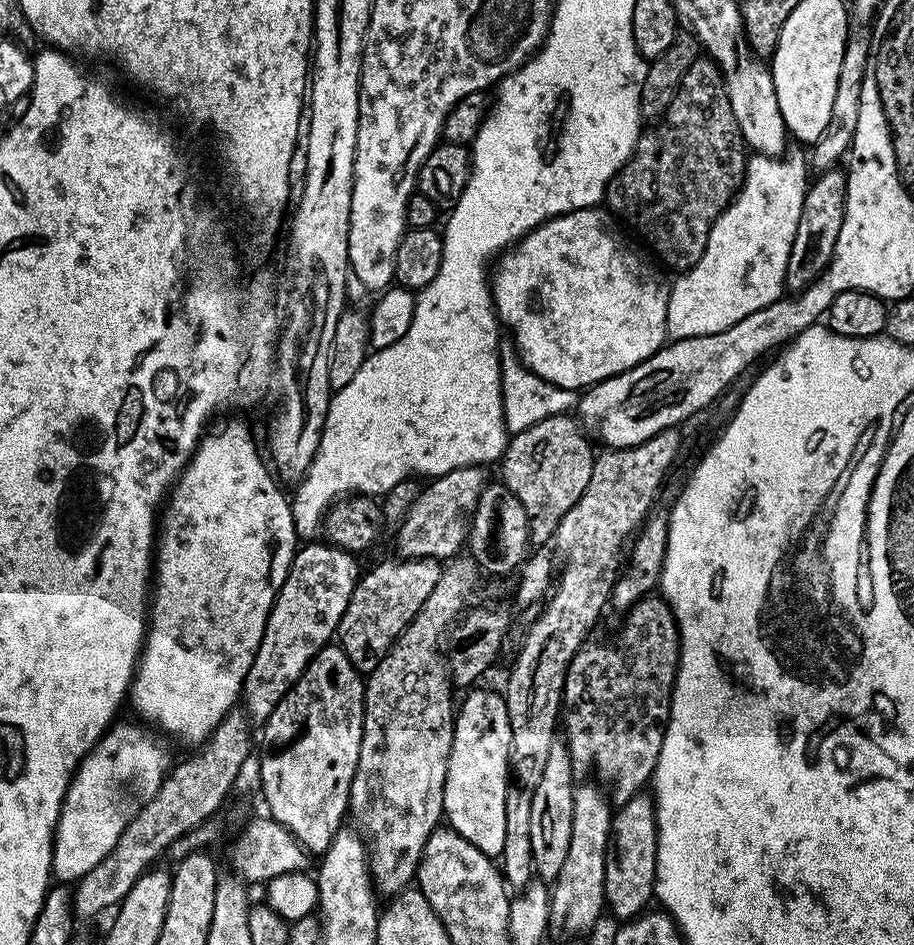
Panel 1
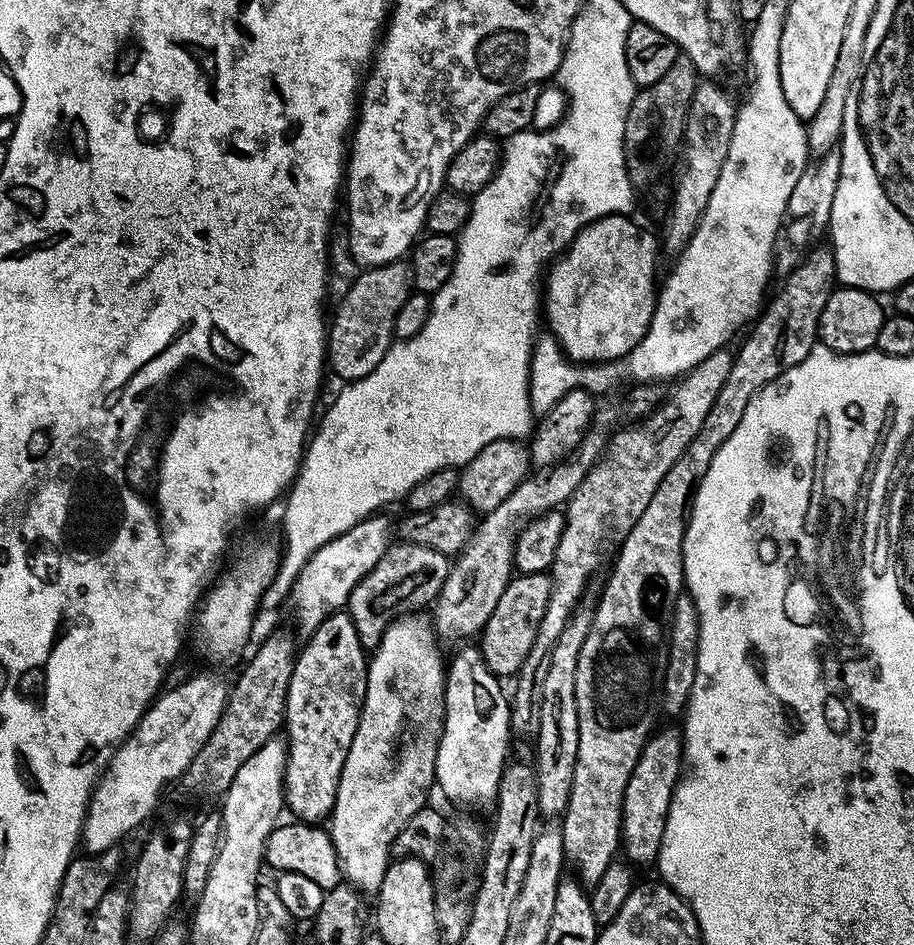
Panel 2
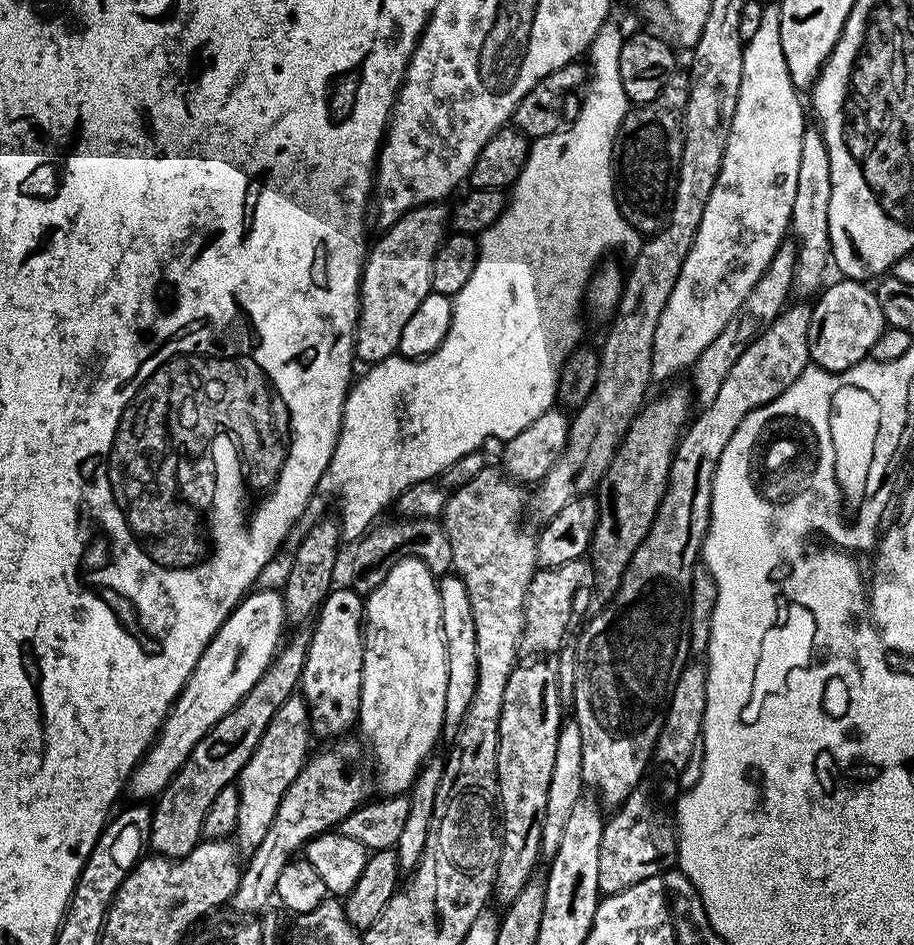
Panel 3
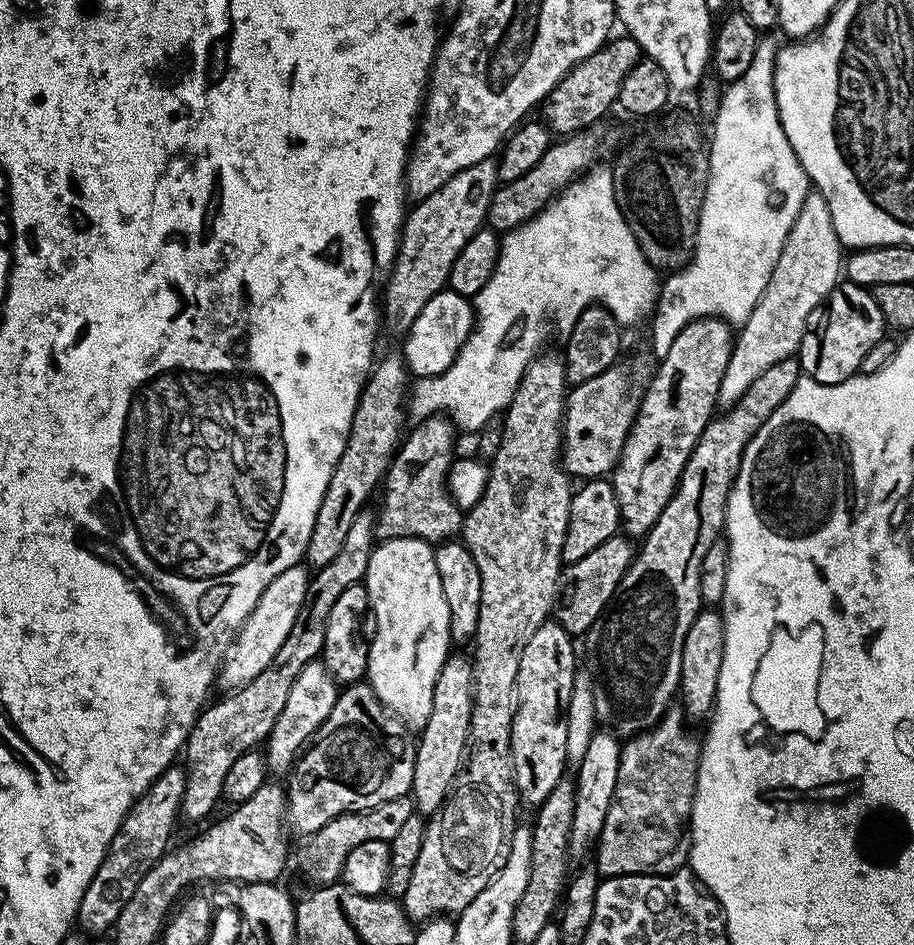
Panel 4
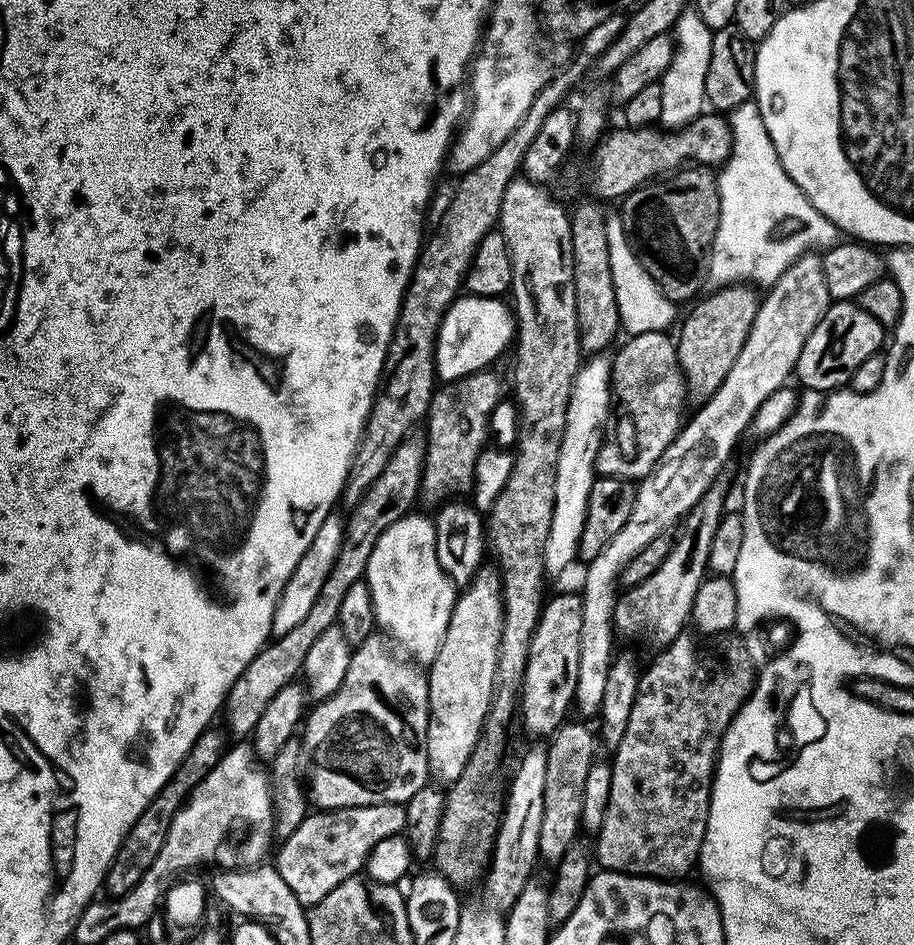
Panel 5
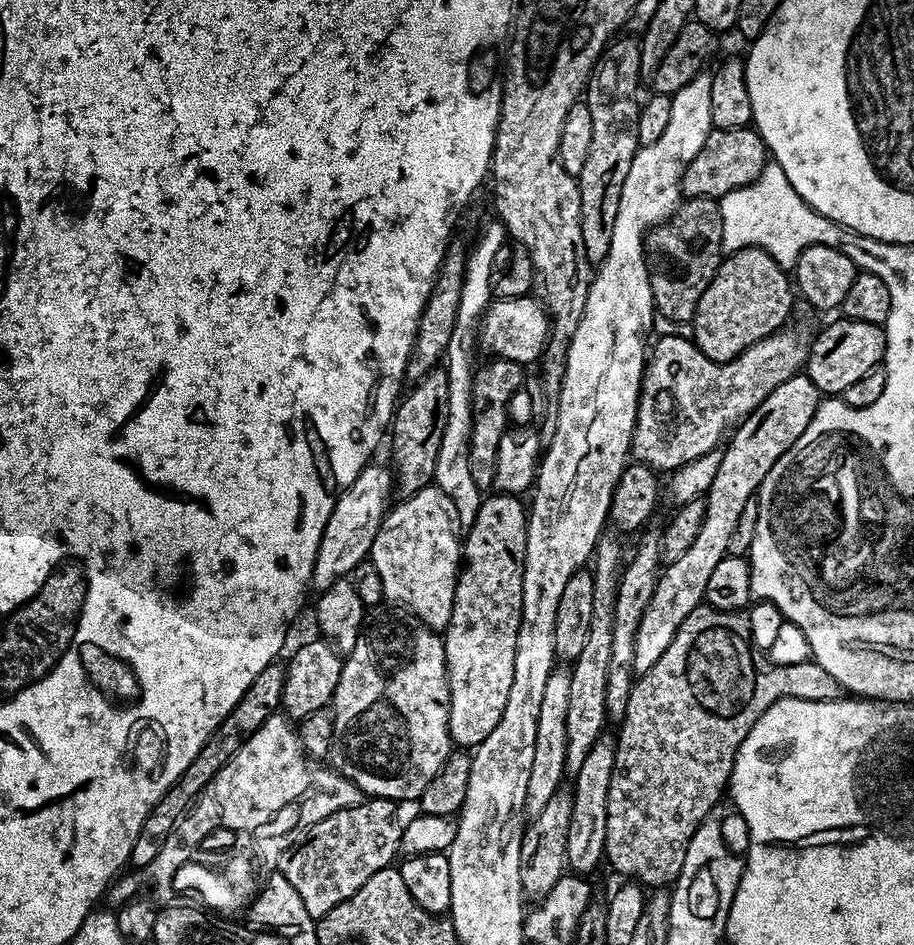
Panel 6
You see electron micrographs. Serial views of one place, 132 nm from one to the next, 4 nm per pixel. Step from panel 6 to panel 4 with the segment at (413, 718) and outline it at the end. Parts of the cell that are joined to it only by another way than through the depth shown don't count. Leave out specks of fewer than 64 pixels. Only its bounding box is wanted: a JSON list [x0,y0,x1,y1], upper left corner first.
[286,682,415,838]

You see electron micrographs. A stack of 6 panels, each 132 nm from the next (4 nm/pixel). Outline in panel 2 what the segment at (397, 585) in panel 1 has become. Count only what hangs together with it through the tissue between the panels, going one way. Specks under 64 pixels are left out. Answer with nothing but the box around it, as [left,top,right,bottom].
[346,542,449,650]

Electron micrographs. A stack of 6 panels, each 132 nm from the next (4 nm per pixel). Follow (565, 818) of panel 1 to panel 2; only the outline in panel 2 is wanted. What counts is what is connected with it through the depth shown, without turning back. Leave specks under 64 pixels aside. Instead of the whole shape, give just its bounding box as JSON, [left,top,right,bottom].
[534,602,593,818]

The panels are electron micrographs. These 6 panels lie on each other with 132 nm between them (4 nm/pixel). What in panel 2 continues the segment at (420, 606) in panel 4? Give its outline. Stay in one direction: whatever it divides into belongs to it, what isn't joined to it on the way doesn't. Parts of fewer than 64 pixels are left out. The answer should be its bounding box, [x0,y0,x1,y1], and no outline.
[330,614,446,894]

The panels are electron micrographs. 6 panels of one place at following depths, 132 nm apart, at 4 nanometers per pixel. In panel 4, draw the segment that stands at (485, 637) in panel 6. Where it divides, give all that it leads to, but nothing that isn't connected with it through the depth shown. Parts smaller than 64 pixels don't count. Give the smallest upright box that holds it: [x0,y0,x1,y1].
[410,655,472,818]

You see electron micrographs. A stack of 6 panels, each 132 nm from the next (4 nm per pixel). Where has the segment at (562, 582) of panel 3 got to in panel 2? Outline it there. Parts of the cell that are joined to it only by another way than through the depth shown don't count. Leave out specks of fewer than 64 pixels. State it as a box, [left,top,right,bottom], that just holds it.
[478,572,552,678]

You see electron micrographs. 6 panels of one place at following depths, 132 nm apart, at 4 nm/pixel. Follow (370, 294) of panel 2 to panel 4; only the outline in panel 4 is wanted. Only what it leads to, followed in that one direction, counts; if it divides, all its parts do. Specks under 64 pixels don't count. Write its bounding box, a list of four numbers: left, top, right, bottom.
[382,156,499,334]

